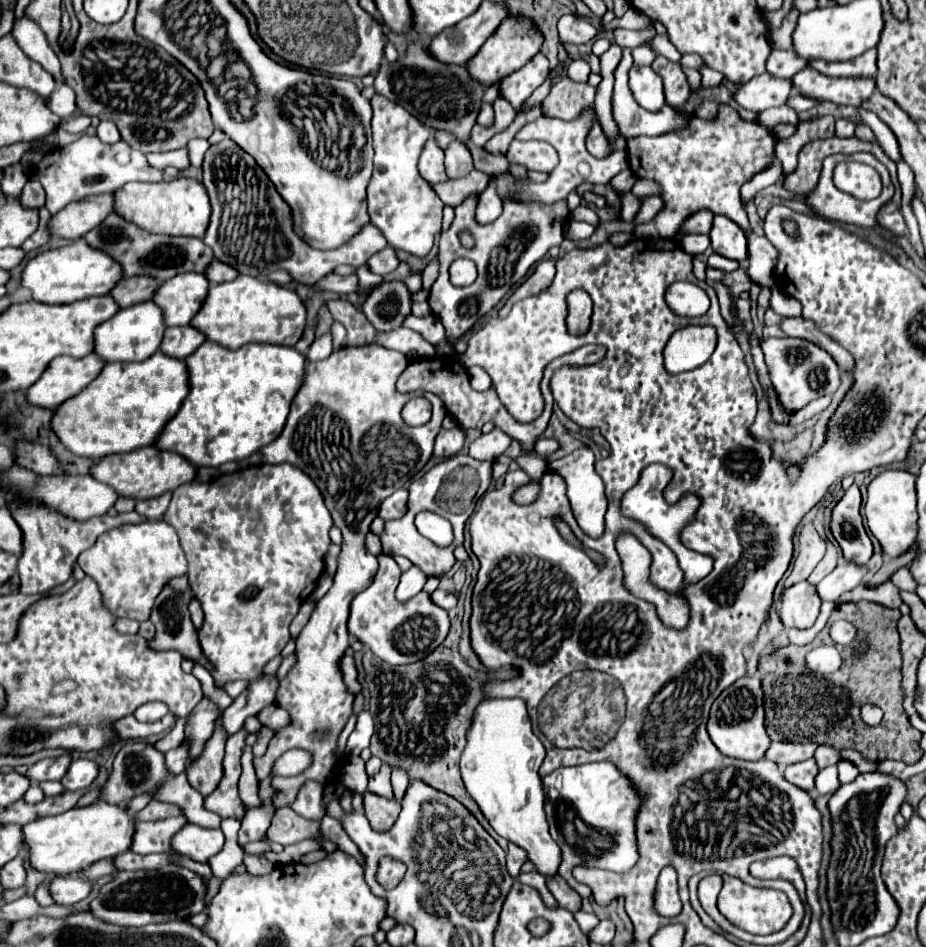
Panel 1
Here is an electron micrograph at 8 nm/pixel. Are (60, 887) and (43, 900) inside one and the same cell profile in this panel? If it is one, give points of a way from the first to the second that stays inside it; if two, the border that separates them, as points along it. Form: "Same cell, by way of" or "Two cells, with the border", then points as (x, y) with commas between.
Two cells, with the border (54, 877), (54, 880), (50, 883), (49, 892), (51, 893), (53, 900), (55, 900), (55, 903)

